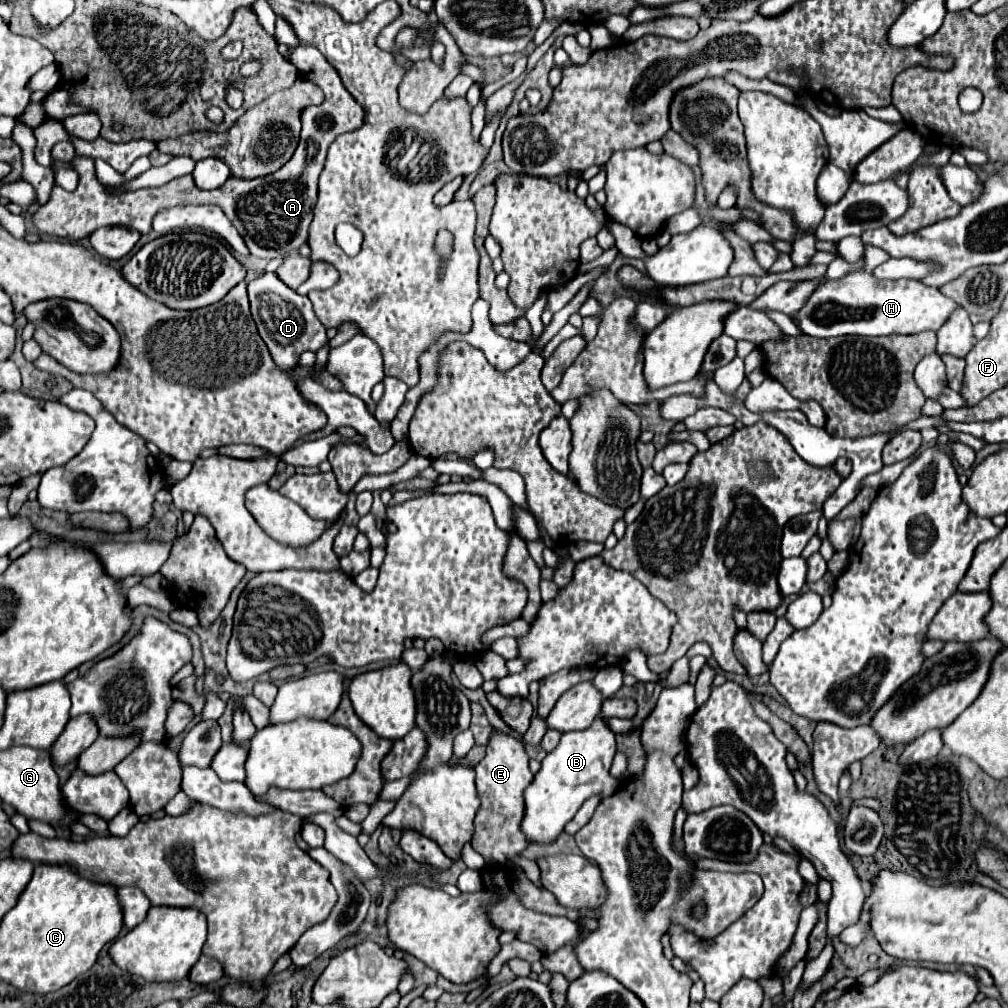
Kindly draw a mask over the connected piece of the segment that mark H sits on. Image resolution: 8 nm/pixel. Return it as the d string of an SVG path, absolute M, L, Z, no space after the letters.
M873 246L865 248L865 266L857 272L849 272L839 280L823 280L807 298L803 308L789 318L801 328L803 334L815 338L831 338L831 336L891 336L891 334L919 334L925 330L937 332L955 312L957 304L951 298L945 298L937 288L929 288L917 280L879 280L873 276L873 268L885 262L889 256Z

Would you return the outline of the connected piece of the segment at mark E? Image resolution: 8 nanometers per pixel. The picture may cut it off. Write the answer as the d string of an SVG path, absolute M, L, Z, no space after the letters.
M493 732L485 758L473 768L477 792L481 798L481 810L475 818L473 848L485 858L487 864L503 866L509 856L521 854L529 844L529 840L521 832L521 820L525 814L523 792L533 782L533 774L529 770L527 760L529 758L521 740L515 740L509 734Z

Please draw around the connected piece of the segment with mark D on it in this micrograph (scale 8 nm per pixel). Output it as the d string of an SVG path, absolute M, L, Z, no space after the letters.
M273 272L263 274L249 282L249 302L251 314L257 324L259 336L267 344L273 362L281 368L291 372L299 364L299 356L303 352L317 352L327 344L325 326L313 314L313 306L307 296L299 296L295 290L289 290Z

